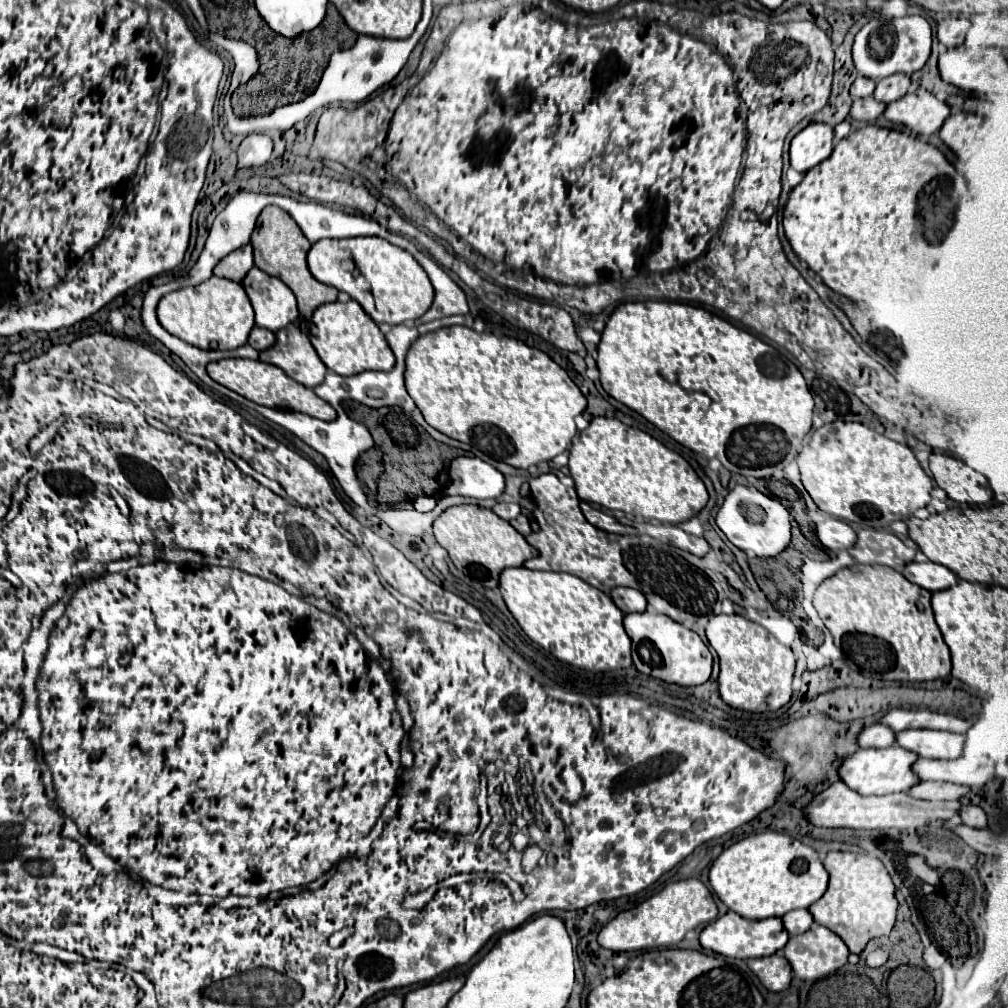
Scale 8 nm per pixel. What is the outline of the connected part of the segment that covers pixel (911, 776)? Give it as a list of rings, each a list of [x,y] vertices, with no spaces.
[[[890,746],[890,748],[860,748],[856,754],[848,756],[844,764],[840,766],[840,778],[858,794],[864,796],[884,796],[884,794],[894,794],[894,792],[908,792],[914,784],[918,784],[918,776],[912,770],[912,764],[918,760],[918,756],[910,750],[904,750],[900,746]]]

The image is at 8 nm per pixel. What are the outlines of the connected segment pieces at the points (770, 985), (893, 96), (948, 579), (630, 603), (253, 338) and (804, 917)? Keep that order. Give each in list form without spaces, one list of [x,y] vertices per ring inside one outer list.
[[[766,956],[766,958],[752,958],[748,960],[750,970],[760,978],[764,988],[770,992],[782,992],[790,986],[792,968],[786,958],[782,956]]]
[[[894,74],[894,76],[886,76],[882,80],[878,80],[876,90],[874,90],[874,98],[880,102],[894,102],[898,98],[902,98],[910,88],[910,76],[908,74]]]
[[[910,562],[910,564],[906,564],[902,574],[906,580],[910,580],[910,582],[914,582],[930,592],[946,590],[958,582],[958,578],[952,570],[948,570],[936,562],[924,562],[924,564]]]
[[[614,588],[610,592],[614,604],[624,612],[624,614],[630,614],[630,612],[644,612],[646,610],[646,598],[642,592],[634,590],[634,588]]]
[[[254,326],[250,332],[250,338],[248,338],[248,344],[256,350],[264,350],[264,348],[270,348],[274,344],[274,340],[276,340],[274,332],[260,328],[260,326]]]
[[[792,910],[788,914],[782,916],[782,922],[784,922],[784,928],[790,936],[796,936],[796,934],[802,934],[806,932],[810,926],[812,926],[812,916],[808,910]]]

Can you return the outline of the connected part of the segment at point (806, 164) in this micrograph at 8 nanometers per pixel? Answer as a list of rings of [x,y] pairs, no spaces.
[[[808,124],[790,142],[790,166],[808,172],[832,154],[832,128],[828,124]]]

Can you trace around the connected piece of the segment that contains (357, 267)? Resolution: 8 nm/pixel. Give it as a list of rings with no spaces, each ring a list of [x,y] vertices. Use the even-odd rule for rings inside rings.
[[[382,238],[320,240],[308,252],[308,268],[316,280],[354,298],[376,324],[402,324],[420,318],[434,300],[434,288],[414,256]],[[422,282],[422,284],[414,284]]]

